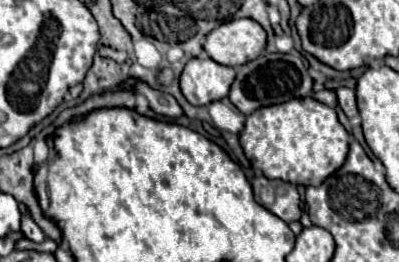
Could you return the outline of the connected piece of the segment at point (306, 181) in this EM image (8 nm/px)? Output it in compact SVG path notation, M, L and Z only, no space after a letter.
M311 95L287 101L285 105L257 109L257 113L247 117L239 139L253 169L261 171L267 179L281 179L305 187L321 185L345 163L349 151L349 133L339 123L335 109L319 103Z

